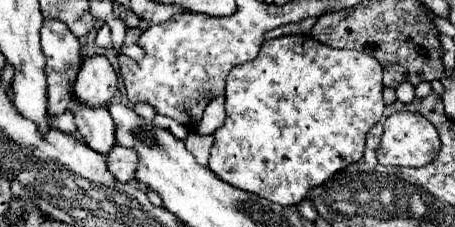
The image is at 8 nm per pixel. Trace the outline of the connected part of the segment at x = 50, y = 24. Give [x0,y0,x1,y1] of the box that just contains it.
[41,20,83,116]

